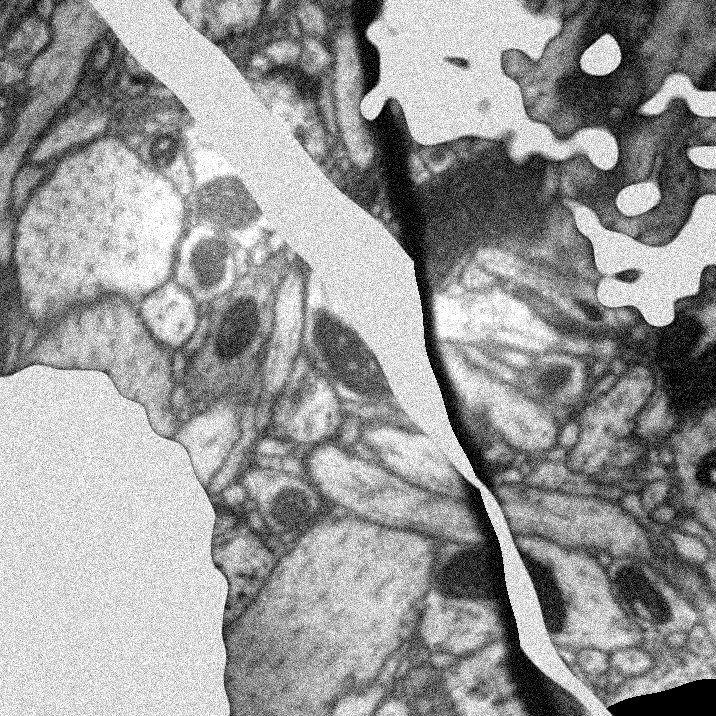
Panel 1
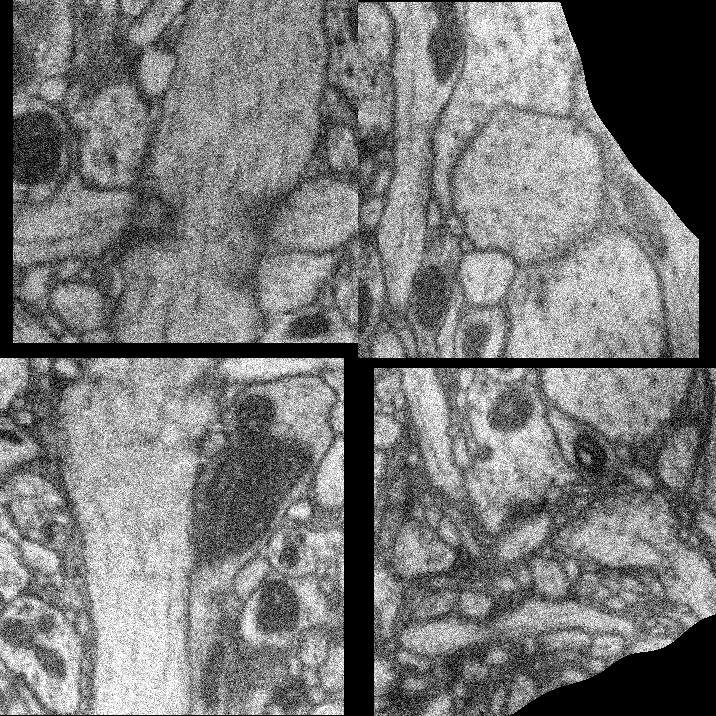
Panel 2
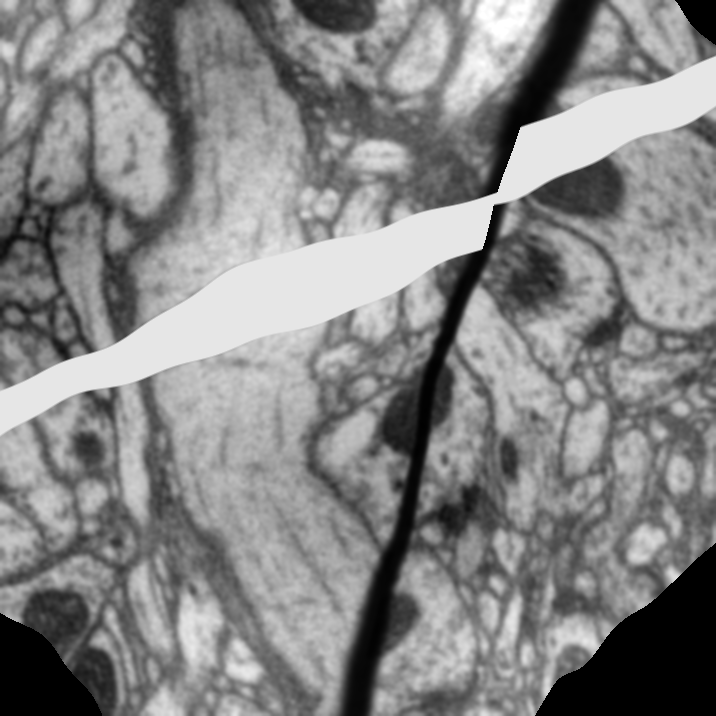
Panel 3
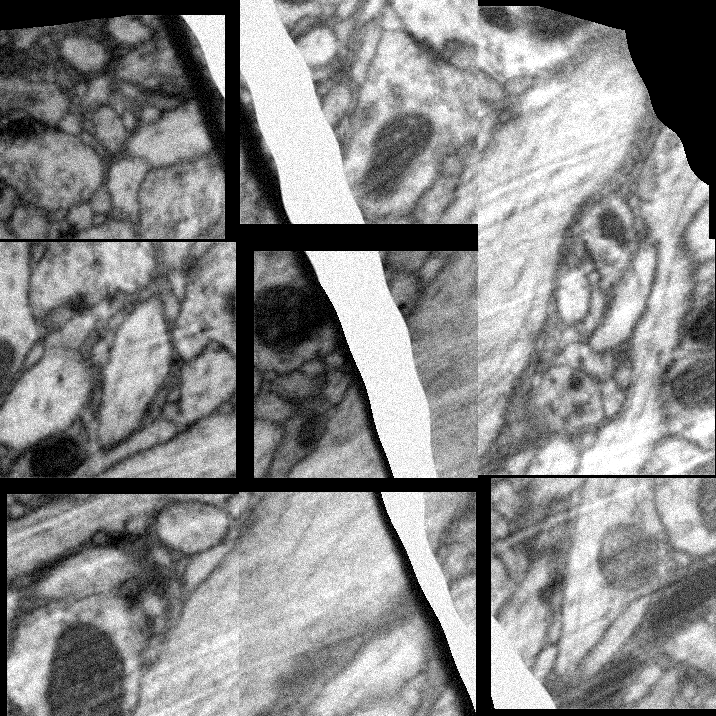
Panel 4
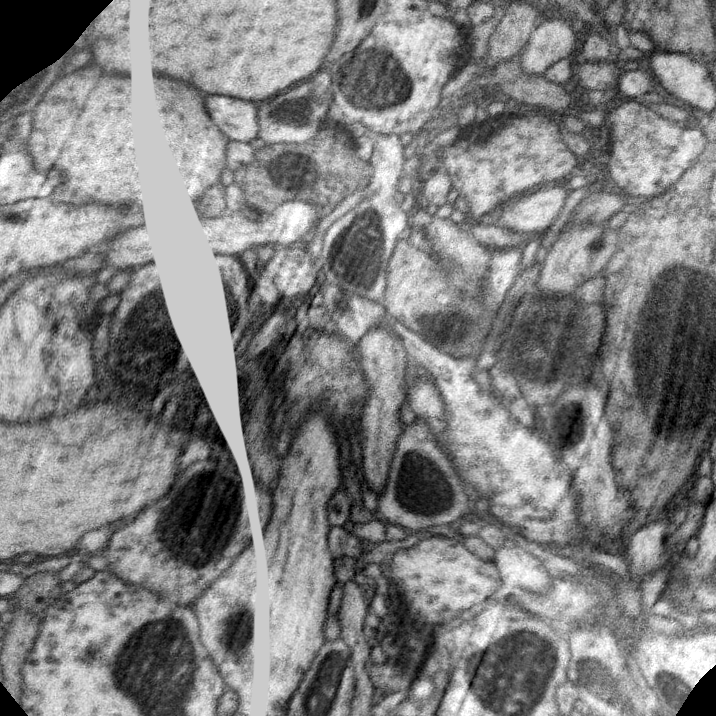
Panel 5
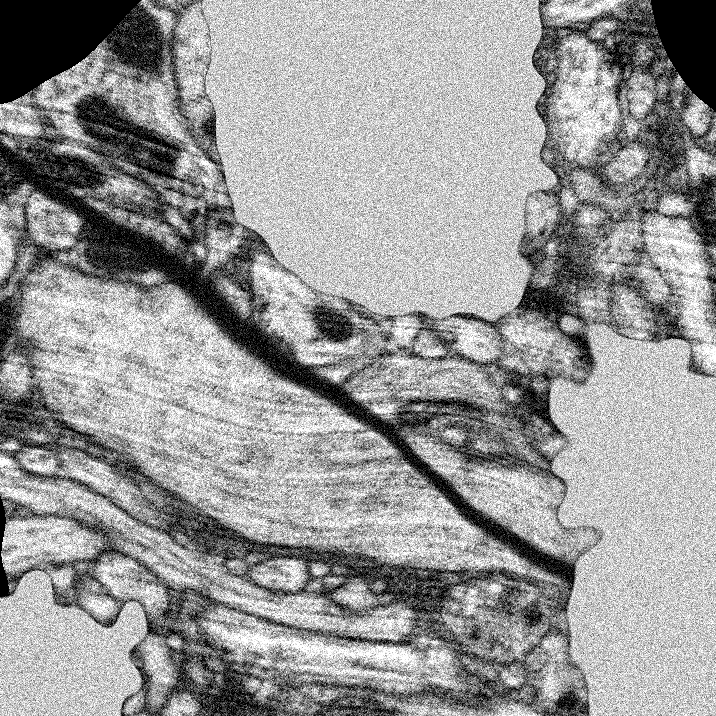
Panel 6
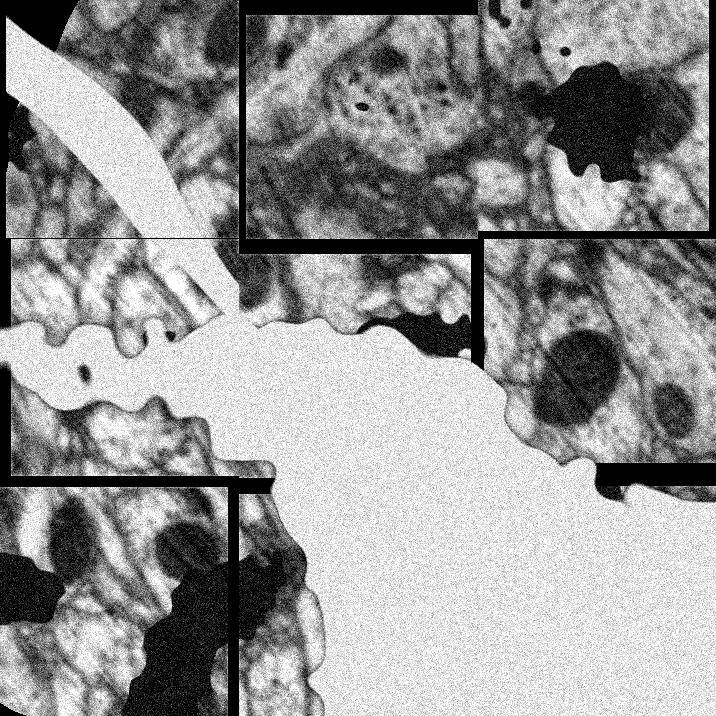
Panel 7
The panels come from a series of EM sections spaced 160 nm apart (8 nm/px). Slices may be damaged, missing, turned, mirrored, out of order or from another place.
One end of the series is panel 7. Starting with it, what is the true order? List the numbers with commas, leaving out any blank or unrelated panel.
7, 3, 4, 6, 2, 1, 5

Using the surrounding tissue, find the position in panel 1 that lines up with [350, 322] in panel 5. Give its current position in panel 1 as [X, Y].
[382, 392]

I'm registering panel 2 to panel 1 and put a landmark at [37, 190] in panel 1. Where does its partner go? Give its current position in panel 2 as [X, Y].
[651, 324]

